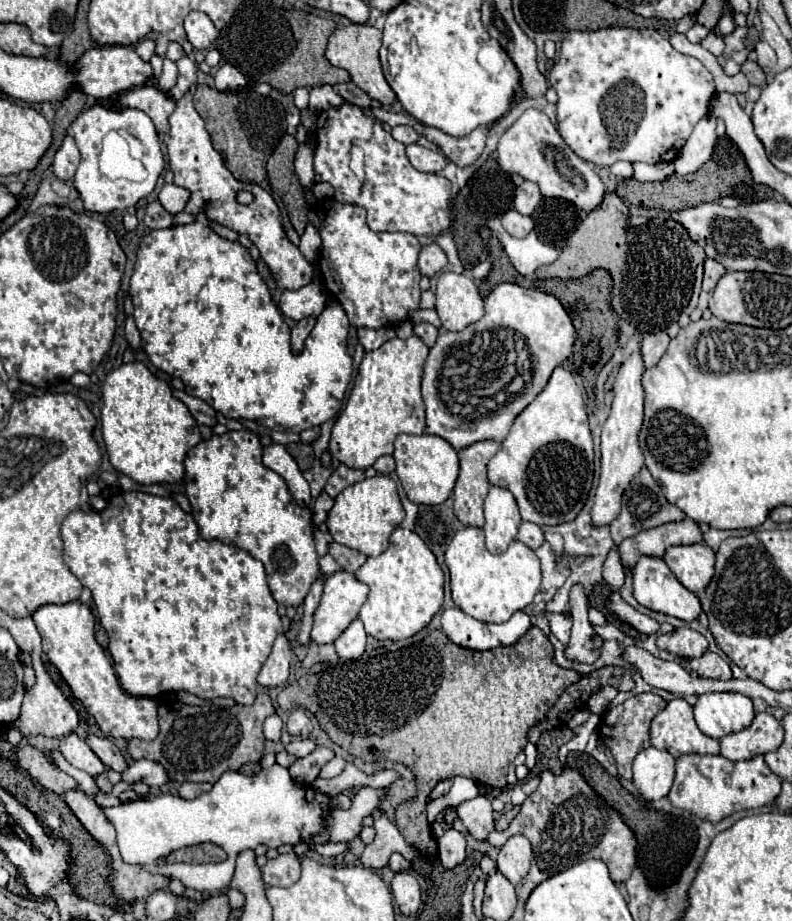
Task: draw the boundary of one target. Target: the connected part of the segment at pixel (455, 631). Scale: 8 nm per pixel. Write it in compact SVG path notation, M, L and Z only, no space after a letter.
M445 608L441 612L441 632L453 644L477 652L515 644L529 628L531 620L525 612L515 612L511 620L503 624L479 622L459 608Z

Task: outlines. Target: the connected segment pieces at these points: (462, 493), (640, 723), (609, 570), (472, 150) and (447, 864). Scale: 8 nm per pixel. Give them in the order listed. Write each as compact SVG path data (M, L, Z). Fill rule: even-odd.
M475 442L459 452L459 478L453 490L455 516L467 526L483 526L483 500L489 490L487 462L499 450L499 442Z
M651 692L647 694L639 694L639 696L633 696L629 698L627 702L615 706L613 710L609 710L603 718L605 724L601 724L601 736L605 740L605 744L609 746L613 758L615 758L615 764L617 764L617 770L621 774L621 778L625 780L631 780L631 764L633 764L633 758L649 748L649 724L653 720L655 714L659 714L661 710L665 708L665 700L661 696L655 696Z
M605 562L603 564L603 578L611 586L621 586L623 584L623 568L619 562Z
M395 112L395 116L387 116L387 124L389 126L399 126L399 124L405 124L405 126L413 126L419 136L427 138L429 142L433 142L435 146L439 146L441 152L445 152L445 156L457 164L457 166L471 166L481 154L483 154L483 148L485 148L485 136L487 136L487 128L477 128L475 132L471 132L469 136L463 136L463 138L453 138L453 136L447 136L443 132L439 132L437 128L427 128L423 126L419 120L415 120L413 116L407 116L403 112Z
M447 830L437 840L437 852L443 868L455 868L465 860L465 838L457 830Z

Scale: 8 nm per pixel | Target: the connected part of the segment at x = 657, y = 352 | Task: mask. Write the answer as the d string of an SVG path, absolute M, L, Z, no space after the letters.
M659 330L655 334L647 334L643 338L643 346L641 346L641 354L643 354L643 360L645 360L645 368L651 368L655 366L661 356L665 354L667 346L669 346L669 336L665 330Z

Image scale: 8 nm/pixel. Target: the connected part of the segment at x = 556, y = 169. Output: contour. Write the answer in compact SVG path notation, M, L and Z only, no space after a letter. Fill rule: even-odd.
M529 108L521 118L501 136L497 146L497 162L509 174L521 174L525 180L535 182L543 196L563 198L575 204L579 210L593 212L605 198L605 184L595 168L581 160L559 136L553 122L535 108Z

